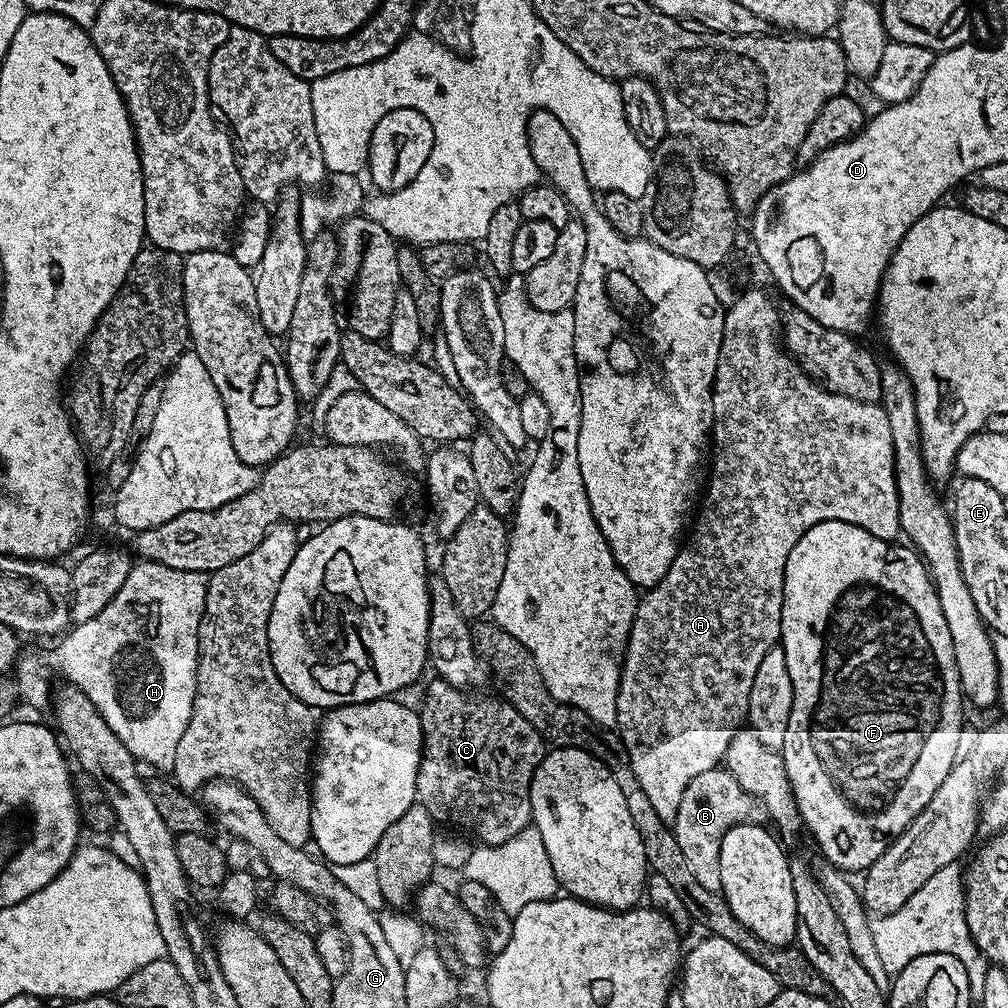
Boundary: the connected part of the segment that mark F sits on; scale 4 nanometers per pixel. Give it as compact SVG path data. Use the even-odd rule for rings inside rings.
M823 520L821 524L806 530L802 538L798 538L798 546L794 546L794 550L790 550L790 558L786 558L779 647L786 654L786 670L790 670L790 682L794 690L782 755L788 780L796 794L800 819L806 832L808 828L809 834L816 839L821 852L819 855L823 859L829 860L845 874L863 873L874 862L878 862L890 841L904 833L916 821L918 814L922 814L930 798L934 798L938 786L942 786L946 774L956 767L961 755L960 731L964 728L964 708L960 705L960 675L956 672L950 630L946 626L946 618L942 618L936 585L923 559L911 547L903 548L900 542L874 538L874 534L845 520Z

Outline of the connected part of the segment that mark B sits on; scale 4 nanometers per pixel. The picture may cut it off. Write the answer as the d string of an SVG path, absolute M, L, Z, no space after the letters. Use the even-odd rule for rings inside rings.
M727 767L711 768L706 770L706 774L698 774L698 778L686 786L682 806L678 806L674 821L676 841L698 886L720 892L720 847L722 838L726 838L726 830L739 824L764 824L767 820L768 811L764 809L762 801L752 792L742 790Z

